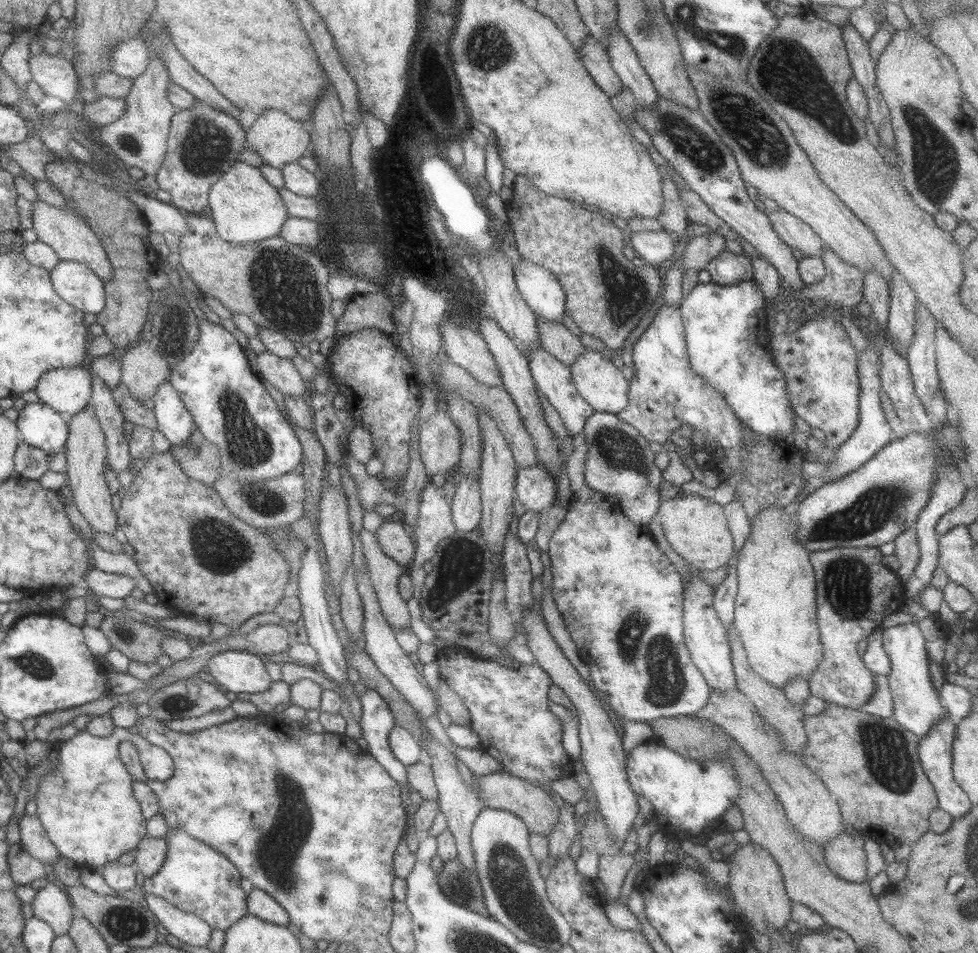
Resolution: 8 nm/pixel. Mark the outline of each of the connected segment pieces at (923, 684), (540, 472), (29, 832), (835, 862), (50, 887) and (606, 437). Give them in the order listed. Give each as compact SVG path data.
M917 622L885 628L883 648L891 660L890 672L887 675L875 674L875 693L859 709L875 717L894 718L900 726L922 738L948 712L930 682L930 658Z
M542 463L518 469L516 480L516 497L527 511L540 514L557 503L556 478Z
M24 815L19 820L19 833L20 843L34 858L41 860L45 865L53 865L61 857L37 815Z
M845 832L837 834L823 848L826 864L832 872L850 882L866 881L867 854L852 835Z
M50 881L36 893L31 906L33 916L47 922L56 937L68 932L71 920L77 913L65 891Z
M595 412L586 421L583 431L590 445L585 464L585 483L592 490L613 499L632 523L647 527L654 516L658 517L658 506L662 504L659 484L664 481L649 441L634 426L612 413Z

